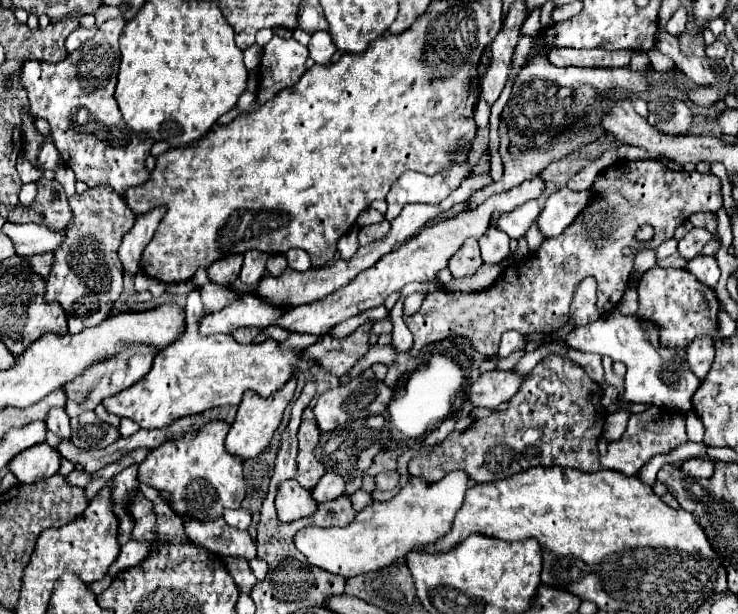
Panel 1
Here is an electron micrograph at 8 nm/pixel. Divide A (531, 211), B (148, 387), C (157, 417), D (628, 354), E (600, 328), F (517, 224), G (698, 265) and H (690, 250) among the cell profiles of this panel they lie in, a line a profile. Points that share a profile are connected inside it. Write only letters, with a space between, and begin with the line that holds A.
A F
B C
D E
G
H

